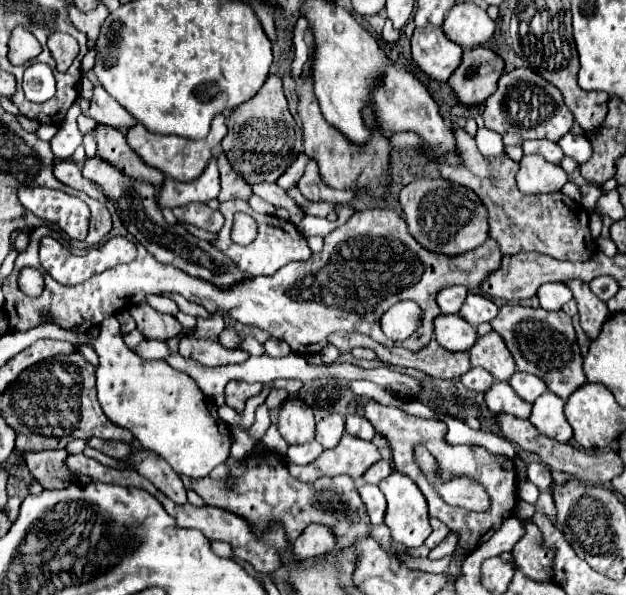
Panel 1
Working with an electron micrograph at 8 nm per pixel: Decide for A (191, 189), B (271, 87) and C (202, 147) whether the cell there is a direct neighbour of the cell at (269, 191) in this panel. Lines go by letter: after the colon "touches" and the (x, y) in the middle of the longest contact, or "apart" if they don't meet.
A: apart
B: touches (264, 181)
C: apart

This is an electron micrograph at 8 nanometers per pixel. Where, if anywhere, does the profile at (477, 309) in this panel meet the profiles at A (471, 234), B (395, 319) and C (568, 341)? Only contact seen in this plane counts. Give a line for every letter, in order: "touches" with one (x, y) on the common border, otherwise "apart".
A: apart
B: apart
C: touches (495, 315)

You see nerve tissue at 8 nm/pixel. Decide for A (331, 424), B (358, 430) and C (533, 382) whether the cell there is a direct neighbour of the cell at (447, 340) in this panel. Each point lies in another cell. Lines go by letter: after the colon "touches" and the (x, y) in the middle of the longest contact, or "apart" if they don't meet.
A: apart
B: apart
C: apart

